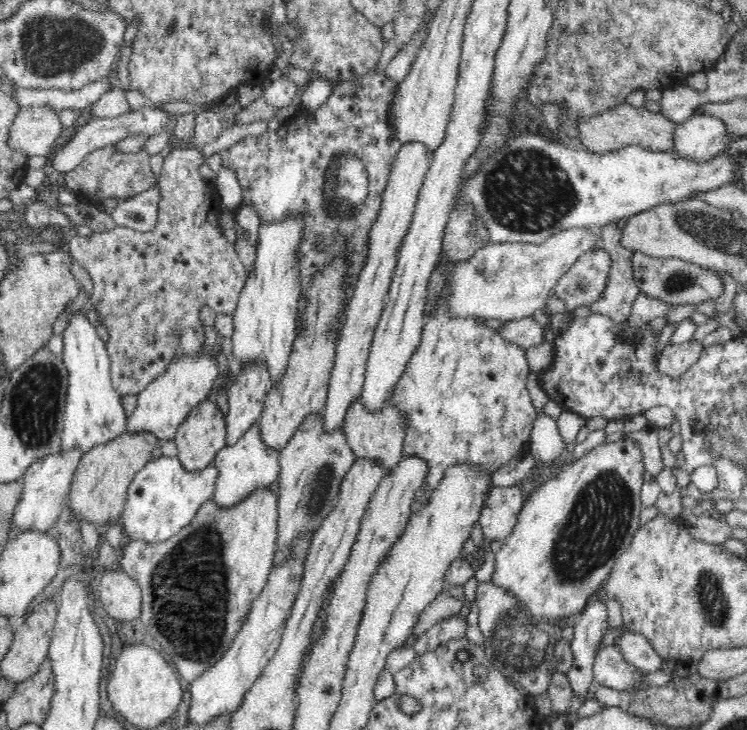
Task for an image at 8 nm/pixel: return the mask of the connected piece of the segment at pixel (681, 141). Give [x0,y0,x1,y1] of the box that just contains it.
[672,113,731,162]

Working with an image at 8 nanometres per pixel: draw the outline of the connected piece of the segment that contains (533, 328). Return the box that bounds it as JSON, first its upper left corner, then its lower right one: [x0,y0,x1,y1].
[498,317,546,351]

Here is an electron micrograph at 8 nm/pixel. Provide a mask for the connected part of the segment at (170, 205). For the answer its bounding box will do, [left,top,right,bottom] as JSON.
[67,126,248,397]

